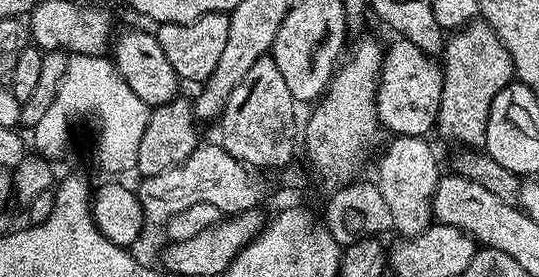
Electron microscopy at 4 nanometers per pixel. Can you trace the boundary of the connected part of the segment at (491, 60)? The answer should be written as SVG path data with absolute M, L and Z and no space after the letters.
M475 18L462 25L451 36L454 37L445 41L444 55L440 60L442 93L436 128L439 133L442 131L448 137L457 140L462 144L460 146L482 148L486 144L488 114L491 113L492 102L496 102L496 94L500 94L500 90L504 90L504 86L508 86L515 79L514 63L494 27L481 18Z

